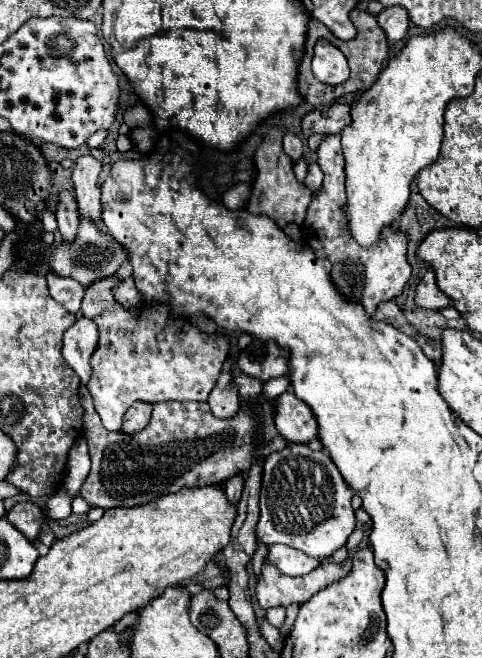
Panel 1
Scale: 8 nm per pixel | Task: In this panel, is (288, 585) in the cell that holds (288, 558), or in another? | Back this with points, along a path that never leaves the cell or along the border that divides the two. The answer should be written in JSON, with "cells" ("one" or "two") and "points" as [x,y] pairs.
{"cells":"two","points":[[266,561],[271,562],[282,574],[305,576],[318,566],[321,566],[322,560]]}

